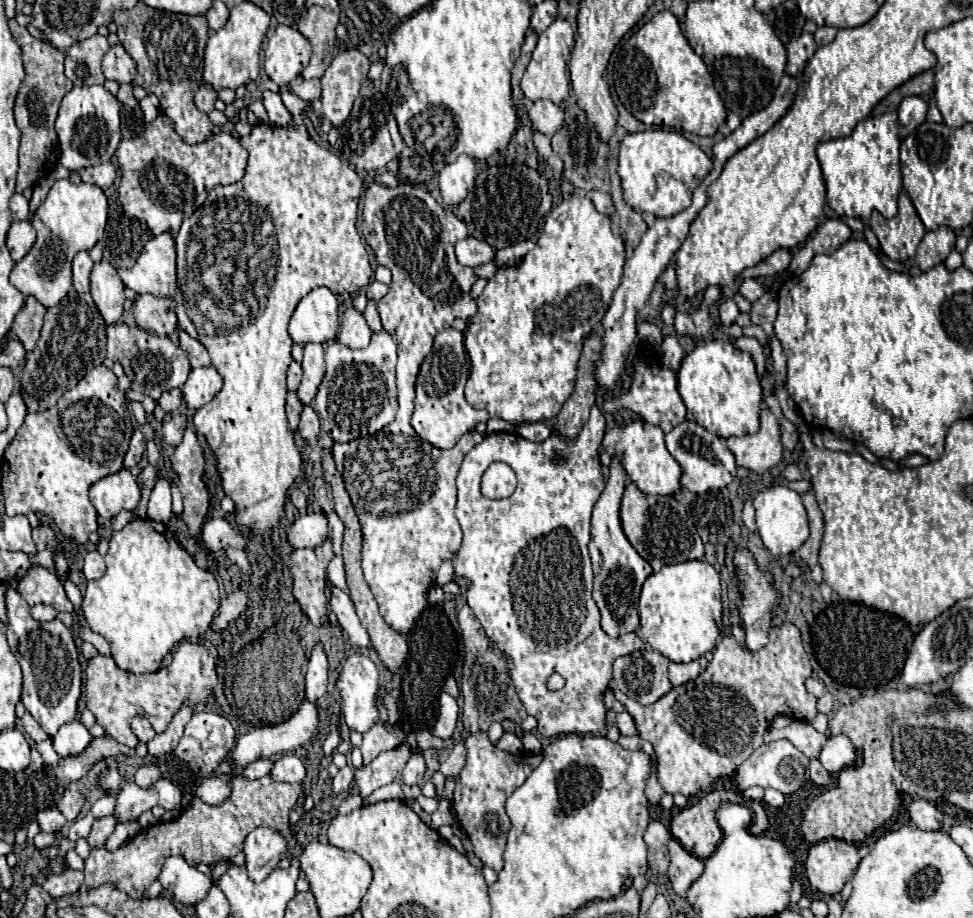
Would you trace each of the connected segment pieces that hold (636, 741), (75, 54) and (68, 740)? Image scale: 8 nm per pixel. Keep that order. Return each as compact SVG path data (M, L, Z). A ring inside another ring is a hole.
M621 736L621 738L619 738L619 744L621 744L623 748L627 748L627 750L641 750L641 752L649 754L657 766L657 756L655 754L655 750L651 748L651 744L649 744L649 742L641 740L639 736Z
M95 34L83 42L69 48L65 56L65 76L75 84L103 84L105 76L101 70L101 60L109 50L105 36Z
M79 720L63 724L63 728L59 728L59 732L51 738L55 752L63 758L81 754L89 746L91 740L93 738L91 738L89 730Z

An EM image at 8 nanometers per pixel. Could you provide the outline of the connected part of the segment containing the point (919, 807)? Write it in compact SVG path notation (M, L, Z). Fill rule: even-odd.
M913 800L911 806L907 808L907 812L911 816L911 822L917 828L941 830L941 826L943 826L943 814L927 800Z

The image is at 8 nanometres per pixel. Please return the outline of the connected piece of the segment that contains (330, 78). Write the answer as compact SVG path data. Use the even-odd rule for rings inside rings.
M357 48L339 52L321 78L323 116L337 128L351 114L353 100L359 96L363 78L369 72L369 58Z

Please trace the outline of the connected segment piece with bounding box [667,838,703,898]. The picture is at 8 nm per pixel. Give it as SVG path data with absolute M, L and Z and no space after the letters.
M675 838L669 840L669 880L673 884L673 890L685 898L687 888L701 876L703 872L703 860L687 852Z

